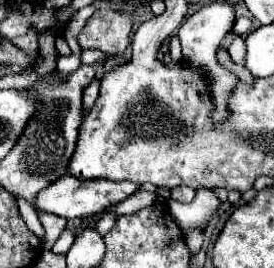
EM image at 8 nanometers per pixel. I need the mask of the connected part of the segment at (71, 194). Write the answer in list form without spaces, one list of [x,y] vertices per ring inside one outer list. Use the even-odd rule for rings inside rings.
[[[62,176],[56,182],[52,182],[48,188],[44,188],[34,202],[36,210],[44,210],[44,212],[52,212],[58,216],[64,216],[68,220],[72,218],[88,218],[94,214],[102,214],[104,210],[120,204],[122,200],[126,200],[128,196],[132,196],[134,192],[140,190],[140,184],[134,184],[130,180],[120,180],[120,182],[110,182],[110,180],[78,180],[76,176]]]

